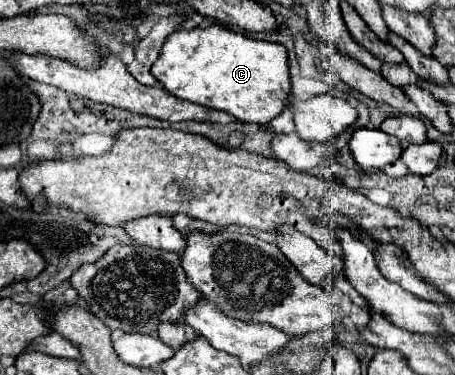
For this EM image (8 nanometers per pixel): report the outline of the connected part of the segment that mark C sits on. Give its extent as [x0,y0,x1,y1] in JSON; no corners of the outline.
[151,25,291,125]

